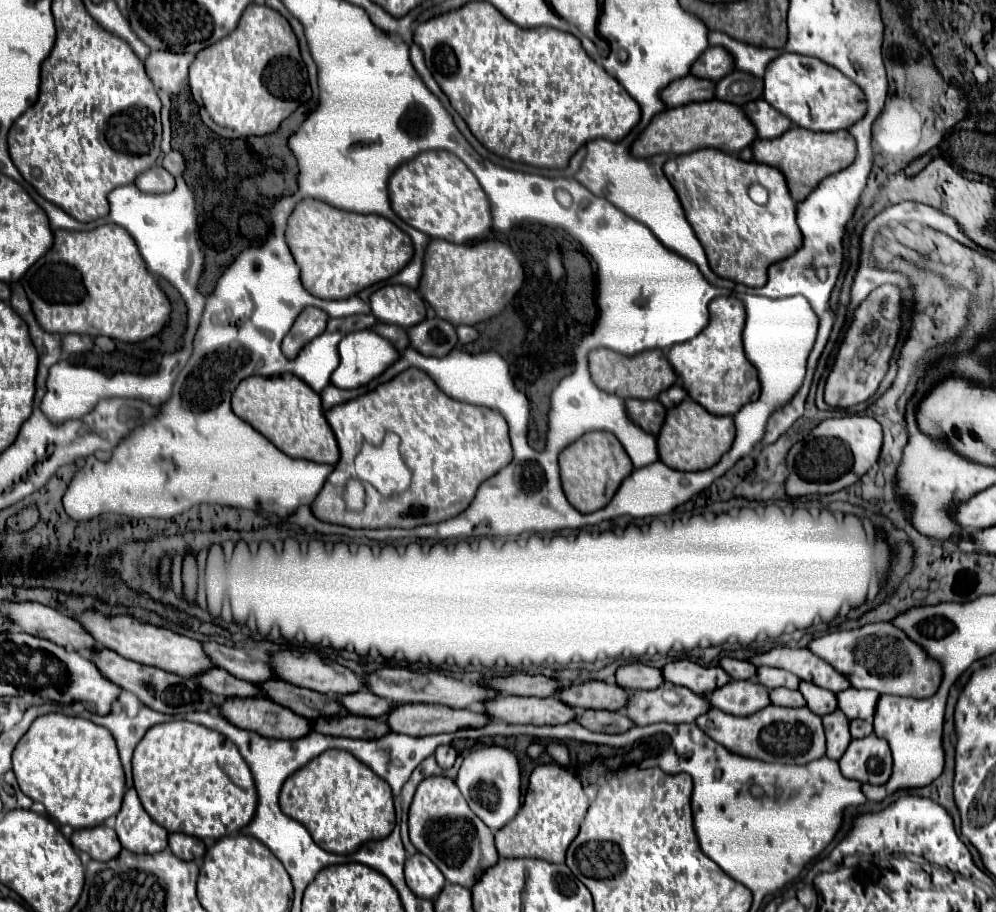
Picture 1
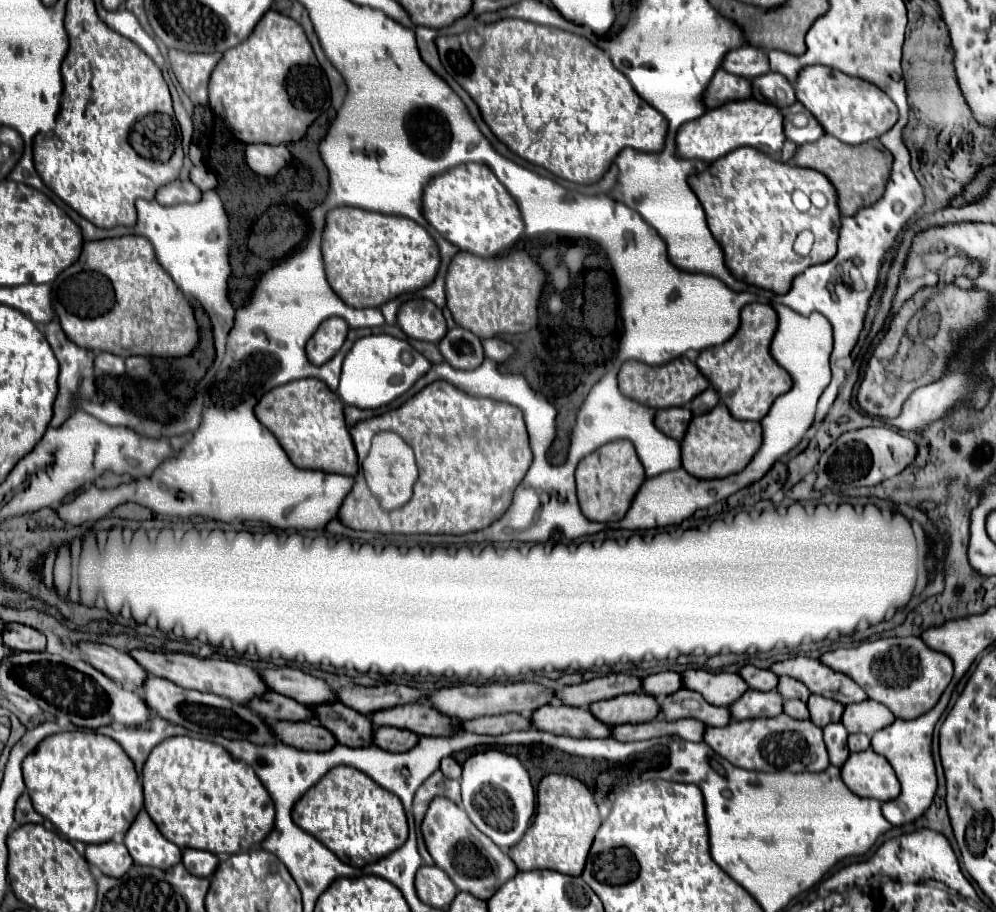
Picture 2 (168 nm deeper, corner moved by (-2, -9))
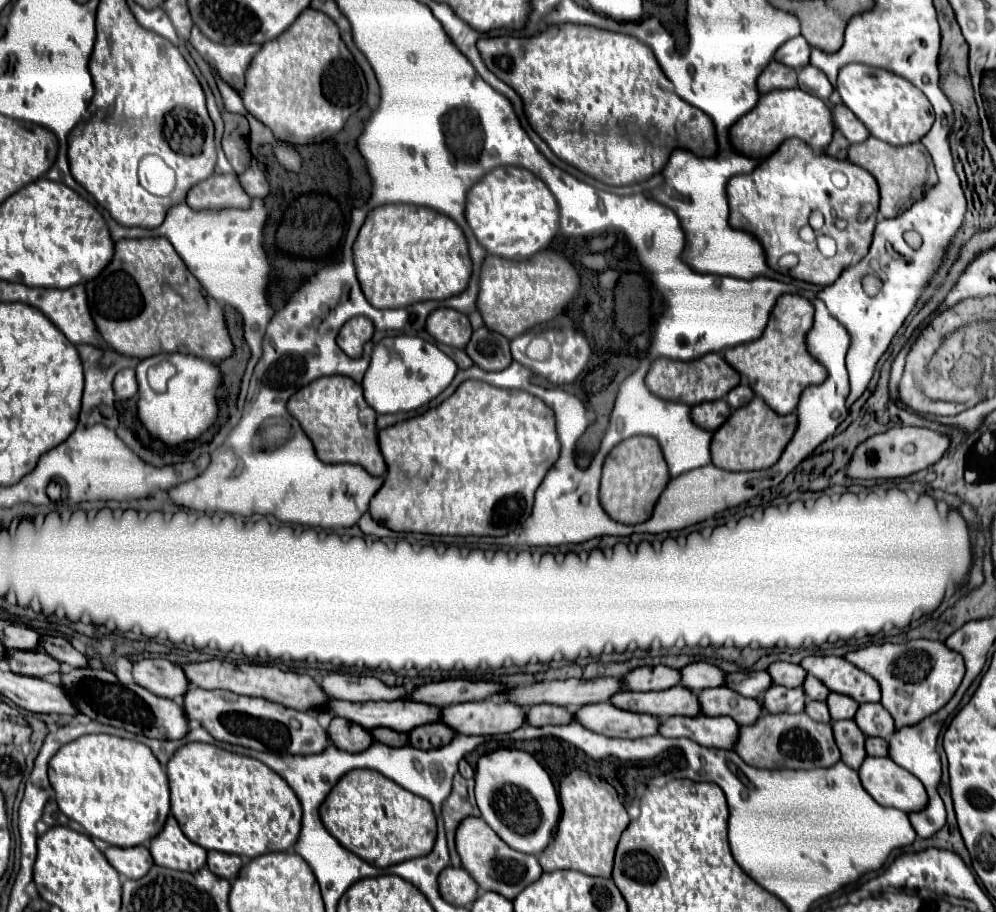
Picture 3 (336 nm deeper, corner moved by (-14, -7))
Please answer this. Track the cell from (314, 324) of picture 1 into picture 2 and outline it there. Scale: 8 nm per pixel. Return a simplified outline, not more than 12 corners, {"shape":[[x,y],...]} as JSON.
{"shape":[[326,319],[306,345],[316,365],[330,361],[344,345],[348,323]]}

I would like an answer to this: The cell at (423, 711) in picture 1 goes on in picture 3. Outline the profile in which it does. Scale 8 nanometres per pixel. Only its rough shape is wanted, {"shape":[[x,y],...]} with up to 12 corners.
{"shape":[[548,703],[526,711],[526,723],[532,727],[566,725],[572,713]]}

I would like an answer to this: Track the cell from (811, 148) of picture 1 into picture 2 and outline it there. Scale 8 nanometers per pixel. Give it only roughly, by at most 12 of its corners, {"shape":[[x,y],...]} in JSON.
{"shape":[[878,141],[802,145],[794,163],[824,173],[844,215],[884,195],[892,157]]}

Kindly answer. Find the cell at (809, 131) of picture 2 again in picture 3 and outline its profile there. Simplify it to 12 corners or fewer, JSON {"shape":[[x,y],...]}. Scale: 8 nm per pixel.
{"shape":[[830,105],[834,129],[850,143],[868,139],[864,125],[844,105]]}

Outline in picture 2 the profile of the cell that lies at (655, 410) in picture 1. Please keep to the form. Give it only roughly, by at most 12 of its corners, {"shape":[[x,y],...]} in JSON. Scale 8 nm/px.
{"shape":[[690,407],[656,411],[656,427],[678,441],[684,437]]}

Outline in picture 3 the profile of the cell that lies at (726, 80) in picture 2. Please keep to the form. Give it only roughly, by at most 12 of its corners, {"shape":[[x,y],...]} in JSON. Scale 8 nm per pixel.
{"shape":[[772,61],[756,79],[758,93],[798,87],[796,71]]}

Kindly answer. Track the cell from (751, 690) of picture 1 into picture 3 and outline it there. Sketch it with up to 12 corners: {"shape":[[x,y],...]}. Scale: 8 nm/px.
{"shape":[[772,685],[762,707],[768,713],[804,711],[802,687]]}

